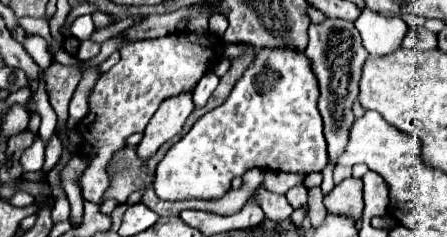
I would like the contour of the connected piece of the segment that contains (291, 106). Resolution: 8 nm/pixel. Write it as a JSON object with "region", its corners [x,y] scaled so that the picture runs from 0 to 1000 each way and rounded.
{"region":[[[579,203],[562,278],[521,363],[508,422],[481,464],[450,489],[432,540],[369,650],[351,692],[342,802],[360,844],[481,844],[517,802],[517,759],[544,743],[557,709],[629,717],[629,726],[718,726],[736,650],[727,633],[727,574],[718,481],[709,460],[714,346],[682,219],[660,203]]]}

